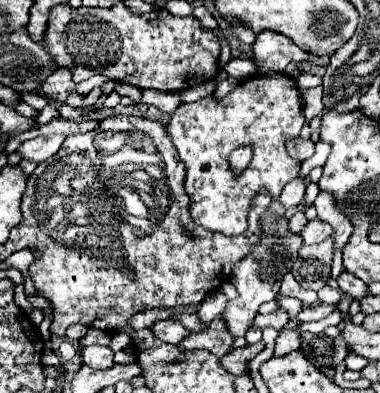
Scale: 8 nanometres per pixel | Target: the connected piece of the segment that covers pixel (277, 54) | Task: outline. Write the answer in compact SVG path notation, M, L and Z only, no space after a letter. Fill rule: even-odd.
M260 32L256 36L256 42L252 48L254 48L256 66L268 68L274 72L284 72L290 62L296 62L296 64L308 62L312 66L326 66L330 62L328 56L324 56L324 58L312 56L312 54L300 50L296 44L292 44L292 40L288 40L282 34L276 34L276 32Z

